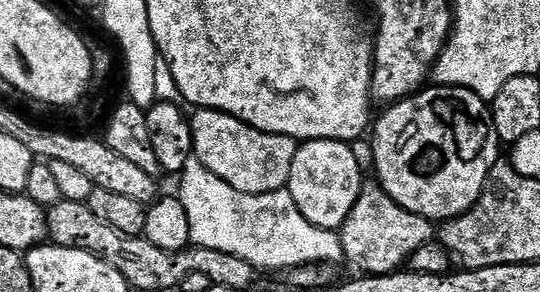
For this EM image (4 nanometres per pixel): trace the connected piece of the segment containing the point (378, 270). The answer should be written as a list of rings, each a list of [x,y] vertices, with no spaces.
[[[366,182],[352,214],[342,223],[340,235],[345,263],[359,268],[359,273],[367,276],[388,276],[405,269],[413,255],[435,239],[436,228],[428,218],[404,210],[404,206],[395,202],[381,184]]]

